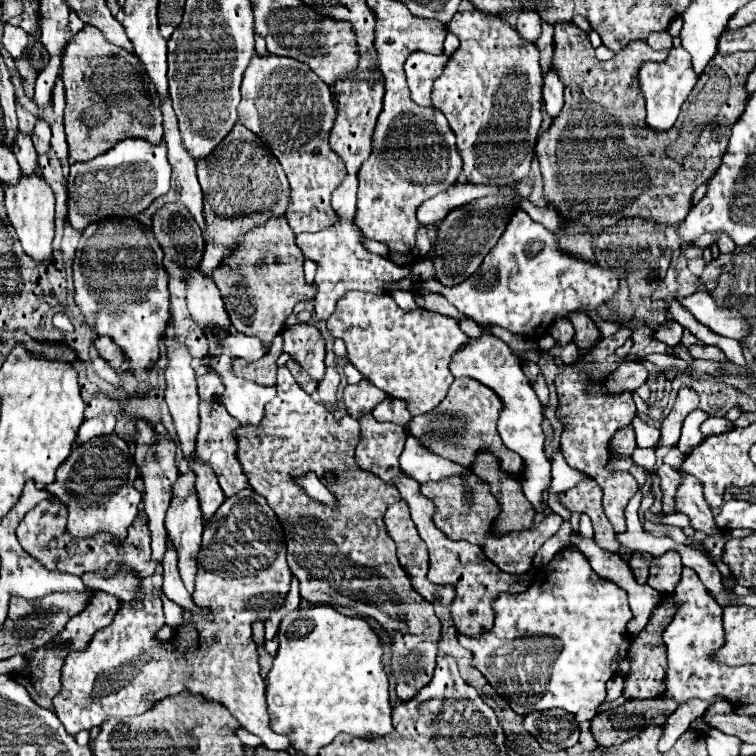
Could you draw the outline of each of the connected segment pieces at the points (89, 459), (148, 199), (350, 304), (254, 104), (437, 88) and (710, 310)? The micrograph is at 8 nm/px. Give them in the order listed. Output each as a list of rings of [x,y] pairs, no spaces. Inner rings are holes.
[[[113,434],[105,438],[89,440],[83,446],[75,446],[69,460],[57,470],[55,482],[47,490],[67,506],[67,534],[73,540],[89,540],[95,534],[111,534],[119,544],[127,536],[127,528],[137,518],[137,506],[141,502],[141,490],[137,488],[139,470],[133,456],[125,450],[125,442]]]
[[[121,140],[115,148],[93,158],[91,162],[75,162],[69,168],[67,196],[69,196],[69,224],[83,232],[89,224],[117,216],[135,218],[147,210],[159,196],[169,192],[171,168],[167,162],[165,144],[149,144],[147,140]]]
[[[347,292],[339,302],[333,312],[333,316],[327,320],[327,330],[331,336],[337,336],[345,340],[347,344],[347,354],[351,358],[351,364],[367,378],[371,380],[377,388],[385,390],[393,398],[403,398],[407,400],[409,412],[421,414],[429,412],[429,408],[435,408],[443,398],[445,392],[449,390],[453,376],[449,372],[449,360],[451,354],[465,344],[465,334],[459,330],[457,320],[433,310],[417,308],[413,312],[401,310],[389,293],[365,294],[365,292]]]
[[[255,56],[245,70],[241,84],[239,122],[253,130],[281,162],[289,184],[291,200],[285,212],[295,234],[319,232],[339,222],[331,208],[331,194],[347,176],[343,160],[329,148],[329,130],[335,120],[329,86],[307,66],[283,56]]]
[[[471,10],[471,12],[457,12],[451,22],[447,24],[447,30],[453,32],[459,40],[461,40],[461,46],[459,50],[449,58],[443,74],[435,80],[433,84],[433,106],[437,110],[441,110],[445,114],[445,118],[449,120],[449,126],[451,130],[455,132],[457,136],[457,150],[463,158],[463,172],[465,172],[465,178],[473,184],[493,184],[493,186],[517,186],[527,174],[529,174],[529,166],[531,166],[531,160],[533,160],[533,154],[535,154],[535,142],[537,142],[537,130],[541,126],[541,88],[543,88],[543,76],[541,76],[541,66],[539,66],[539,50],[535,48],[535,44],[527,42],[527,40],[521,40],[521,36],[507,24],[507,20],[485,20],[485,16],[481,16],[477,10]]]
[[[695,292],[687,298],[679,298],[679,302],[707,328],[711,328],[713,332],[727,336],[727,338],[735,338],[741,340],[749,334],[749,324],[745,322],[745,318],[733,308],[719,308],[715,304],[715,300],[707,294],[707,292]]]

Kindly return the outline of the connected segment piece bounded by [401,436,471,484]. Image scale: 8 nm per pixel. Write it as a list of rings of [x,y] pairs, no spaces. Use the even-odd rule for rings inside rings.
[[[407,436],[405,450],[401,454],[401,470],[415,478],[417,482],[439,482],[449,476],[469,476],[471,470],[463,468],[459,464],[453,464],[451,460],[445,460],[441,456],[435,456],[433,452],[427,452],[413,436]]]

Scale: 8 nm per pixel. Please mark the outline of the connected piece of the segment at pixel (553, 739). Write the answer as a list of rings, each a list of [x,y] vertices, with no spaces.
[[[545,710],[545,712],[529,712],[523,718],[523,726],[527,732],[535,736],[547,752],[567,750],[577,744],[579,726],[573,720],[573,714],[561,710]]]

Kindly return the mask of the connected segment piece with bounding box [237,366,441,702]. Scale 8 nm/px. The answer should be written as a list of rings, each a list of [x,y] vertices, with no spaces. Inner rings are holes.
[[[281,366],[277,370],[277,396],[265,406],[265,422],[253,428],[241,426],[237,430],[239,436],[239,462],[245,470],[245,476],[249,478],[249,484],[255,492],[267,498],[269,506],[277,512],[281,526],[285,528],[285,542],[287,542],[287,564],[291,572],[301,580],[301,594],[311,604],[327,604],[335,608],[341,614],[349,616],[363,616],[363,618],[375,618],[383,630],[393,638],[391,642],[391,674],[395,678],[395,692],[405,702],[411,700],[425,684],[429,684],[433,670],[435,670],[435,658],[437,648],[441,642],[441,622],[433,612],[433,606],[415,592],[411,586],[409,576],[399,564],[393,538],[387,534],[383,514],[385,510],[399,502],[401,496],[393,484],[383,482],[379,476],[365,472],[355,462],[355,444],[361,440],[359,422],[351,416],[345,416],[341,420],[335,420],[331,410],[323,404],[317,404],[291,376],[291,372]],[[315,470],[323,480],[323,472],[331,470],[337,472],[337,482],[327,484],[331,492],[337,496],[337,508],[325,508],[323,504],[313,502],[307,498],[297,484],[293,484],[293,476],[305,474]]]

